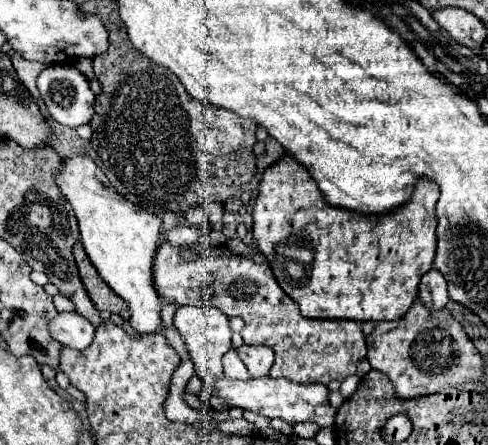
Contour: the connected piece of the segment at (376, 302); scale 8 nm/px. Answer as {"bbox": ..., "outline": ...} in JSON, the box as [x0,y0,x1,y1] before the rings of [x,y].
{"bbox":[253,154,439,320],"outline":[[[291,154],[271,164],[259,182],[259,194],[253,204],[253,240],[267,256],[279,286],[299,304],[305,318],[351,318],[351,320],[397,320],[417,300],[421,276],[433,268],[435,238],[435,204],[439,188],[435,182],[419,178],[409,202],[385,214],[361,214],[337,208],[325,202],[309,170]]]}

